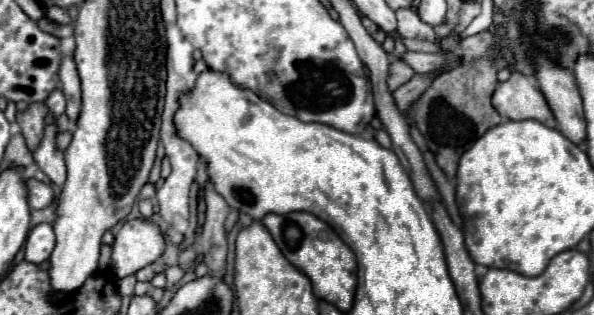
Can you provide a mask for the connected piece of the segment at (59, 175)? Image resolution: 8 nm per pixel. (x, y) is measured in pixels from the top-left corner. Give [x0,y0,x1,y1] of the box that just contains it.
[32,124,66,186]

